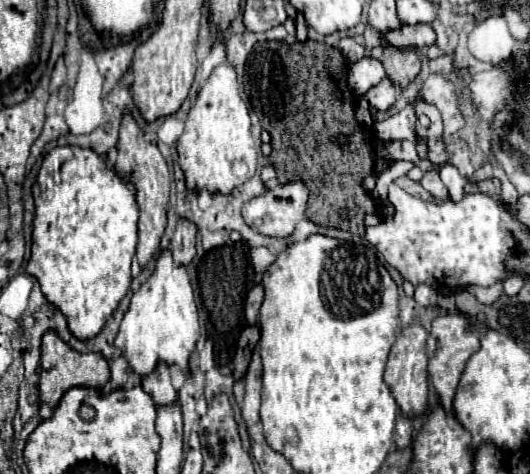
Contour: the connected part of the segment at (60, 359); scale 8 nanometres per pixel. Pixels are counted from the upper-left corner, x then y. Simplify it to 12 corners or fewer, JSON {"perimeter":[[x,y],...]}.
{"perimeter":[[42,337],[40,399],[56,407],[72,387],[104,387],[108,361]]}

